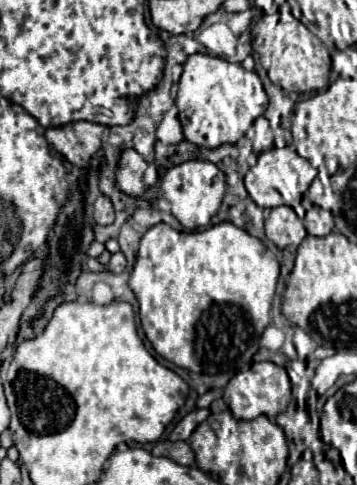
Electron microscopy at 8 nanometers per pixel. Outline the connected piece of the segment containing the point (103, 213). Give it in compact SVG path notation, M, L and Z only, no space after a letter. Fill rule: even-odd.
M98 194L98 198L94 200L94 222L96 224L112 224L114 222L114 208L112 202L108 200L108 196Z

